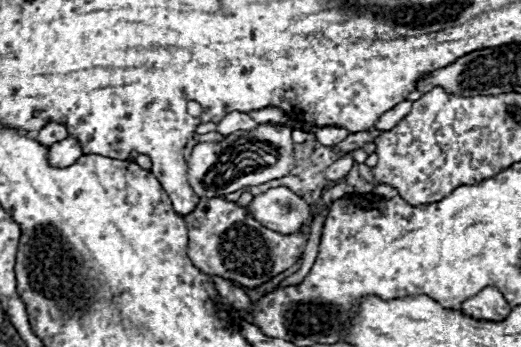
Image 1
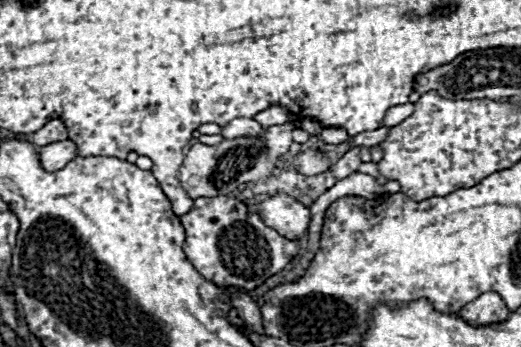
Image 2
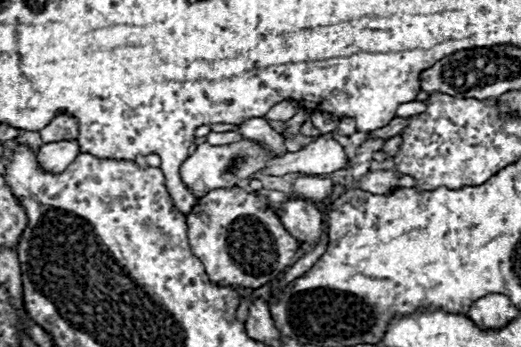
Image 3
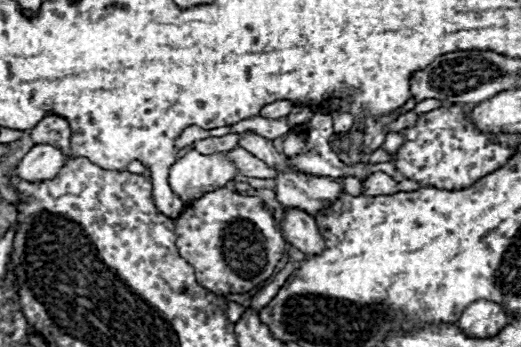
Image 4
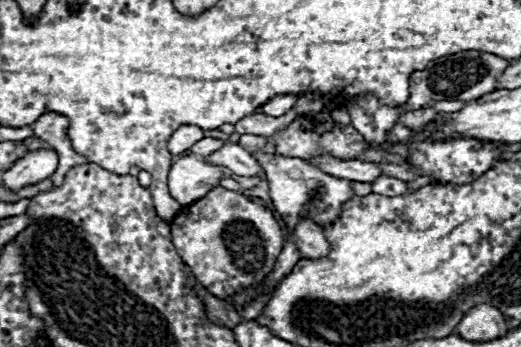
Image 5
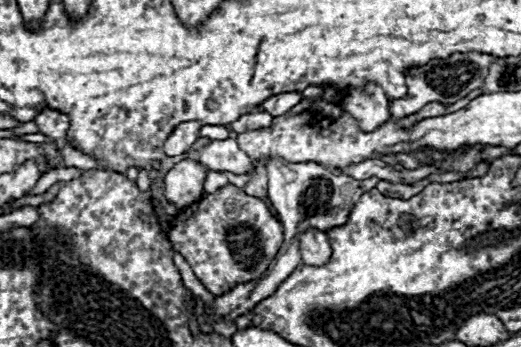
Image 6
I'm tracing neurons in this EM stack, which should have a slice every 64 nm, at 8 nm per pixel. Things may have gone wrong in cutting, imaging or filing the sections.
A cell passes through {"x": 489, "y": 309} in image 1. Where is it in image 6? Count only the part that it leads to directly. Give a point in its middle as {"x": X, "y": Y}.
{"x": 483, "y": 331}

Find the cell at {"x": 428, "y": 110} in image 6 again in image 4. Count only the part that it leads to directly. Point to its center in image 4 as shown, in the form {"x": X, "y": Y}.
{"x": 410, "y": 119}

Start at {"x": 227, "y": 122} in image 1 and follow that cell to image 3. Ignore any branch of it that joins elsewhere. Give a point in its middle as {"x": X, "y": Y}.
{"x": 254, "y": 129}

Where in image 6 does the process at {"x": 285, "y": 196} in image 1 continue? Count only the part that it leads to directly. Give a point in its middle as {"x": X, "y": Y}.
{"x": 316, "y": 251}

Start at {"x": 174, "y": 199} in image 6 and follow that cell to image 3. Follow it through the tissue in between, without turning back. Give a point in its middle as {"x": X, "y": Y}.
{"x": 209, "y": 168}

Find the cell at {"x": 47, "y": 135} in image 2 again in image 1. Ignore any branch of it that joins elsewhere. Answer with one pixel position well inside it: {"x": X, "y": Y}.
{"x": 55, "y": 132}

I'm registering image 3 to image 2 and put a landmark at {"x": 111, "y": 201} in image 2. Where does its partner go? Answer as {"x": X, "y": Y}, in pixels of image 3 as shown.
{"x": 120, "y": 198}

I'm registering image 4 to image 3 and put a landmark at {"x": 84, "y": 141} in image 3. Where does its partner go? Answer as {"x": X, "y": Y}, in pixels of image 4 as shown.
{"x": 76, "y": 143}

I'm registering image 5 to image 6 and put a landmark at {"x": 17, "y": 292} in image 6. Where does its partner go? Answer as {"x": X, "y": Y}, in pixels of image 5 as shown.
{"x": 17, "y": 292}

